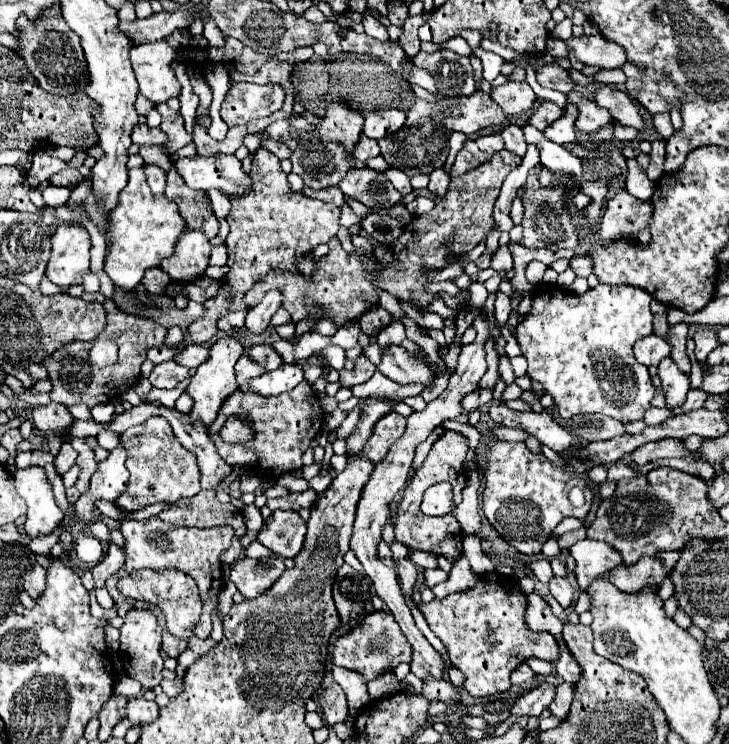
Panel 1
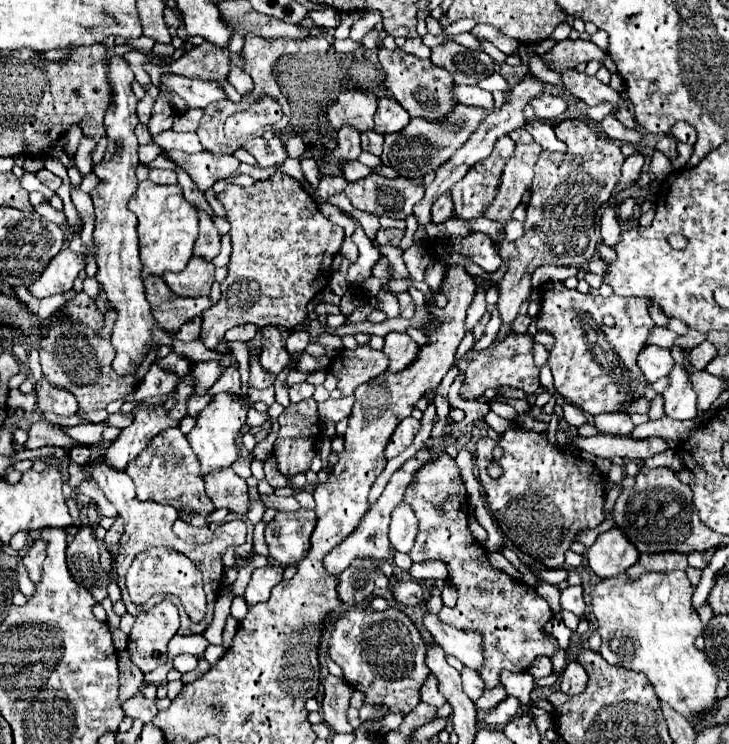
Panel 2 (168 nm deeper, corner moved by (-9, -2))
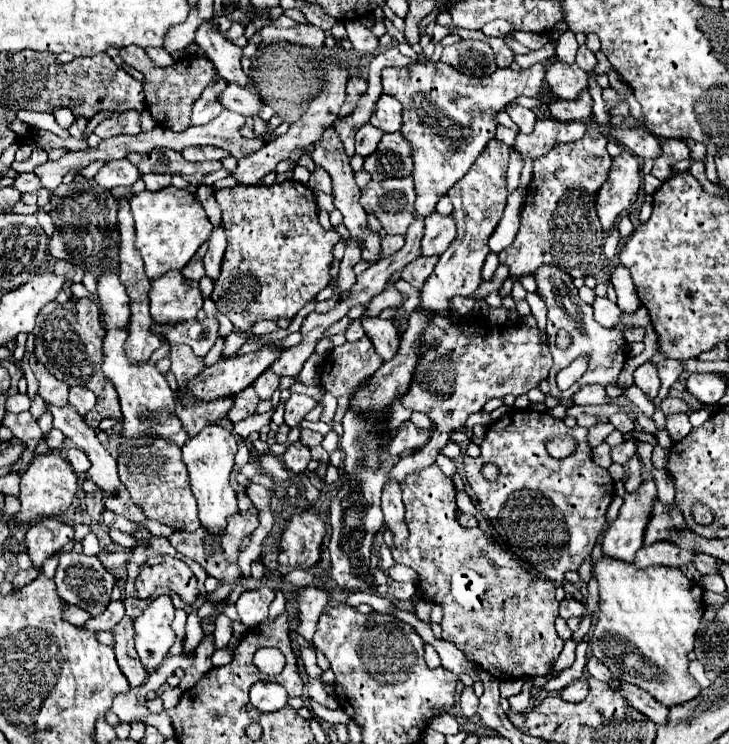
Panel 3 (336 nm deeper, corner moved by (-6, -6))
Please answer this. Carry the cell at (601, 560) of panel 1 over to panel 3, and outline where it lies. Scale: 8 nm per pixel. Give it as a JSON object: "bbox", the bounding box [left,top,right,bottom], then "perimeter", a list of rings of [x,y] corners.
{"bbox":[602,480,656,562],"perimeter":[[[644,480],[634,494],[626,494],[616,522],[608,526],[602,540],[604,556],[612,560],[632,562],[642,548],[642,528],[646,528],[646,512],[656,496],[654,480]]]}

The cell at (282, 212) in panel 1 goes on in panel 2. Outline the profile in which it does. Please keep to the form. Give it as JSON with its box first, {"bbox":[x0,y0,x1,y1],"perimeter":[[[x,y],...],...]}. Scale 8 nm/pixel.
{"bbox":[201,176,345,350],"perimeter":[[[273,176],[273,178],[269,178],[269,180],[263,180],[263,182],[253,184],[253,186],[249,186],[249,188],[235,186],[235,184],[227,184],[225,190],[217,194],[217,200],[223,204],[223,208],[225,208],[225,212],[227,212],[227,220],[229,220],[229,224],[231,224],[231,232],[229,232],[229,236],[231,236],[231,258],[229,258],[229,266],[227,266],[227,268],[229,268],[229,276],[221,282],[221,300],[219,300],[215,306],[211,306],[209,310],[203,312],[203,316],[205,316],[205,320],[203,320],[203,330],[201,330],[203,344],[213,350],[213,348],[219,344],[219,340],[225,336],[227,330],[231,330],[233,326],[241,326],[241,324],[255,324],[257,328],[277,326],[277,328],[289,328],[289,330],[291,330],[291,328],[295,328],[297,324],[305,322],[305,318],[307,318],[307,304],[309,304],[321,290],[325,290],[325,286],[327,286],[327,282],[329,282],[329,278],[331,278],[333,256],[341,250],[341,244],[343,244],[343,238],[345,238],[343,228],[337,226],[337,224],[333,224],[333,222],[329,222],[329,220],[321,214],[319,204],[311,198],[311,194],[305,192],[303,186],[301,186],[297,180],[289,178],[289,176]]]}

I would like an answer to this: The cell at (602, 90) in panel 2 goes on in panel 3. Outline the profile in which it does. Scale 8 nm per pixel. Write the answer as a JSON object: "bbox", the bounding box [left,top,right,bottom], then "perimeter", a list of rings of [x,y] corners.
{"bbox":[546,60,588,100],"perimeter":[[[554,60],[550,72],[546,72],[546,82],[552,88],[554,96],[562,100],[578,100],[580,94],[588,88],[588,74],[576,64],[564,64]]]}

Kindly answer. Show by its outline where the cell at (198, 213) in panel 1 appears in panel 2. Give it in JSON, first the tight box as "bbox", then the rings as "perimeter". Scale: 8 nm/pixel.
{"bbox":[195,212,221,260],"perimeter":[[[199,212],[199,236],[195,242],[195,256],[201,256],[203,260],[213,260],[221,250],[221,236],[213,224],[213,220]]]}

